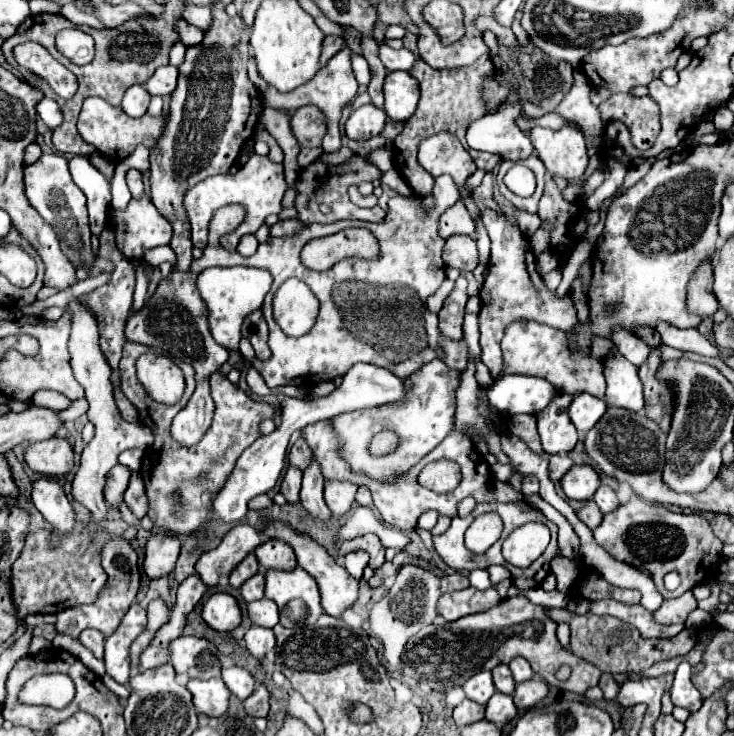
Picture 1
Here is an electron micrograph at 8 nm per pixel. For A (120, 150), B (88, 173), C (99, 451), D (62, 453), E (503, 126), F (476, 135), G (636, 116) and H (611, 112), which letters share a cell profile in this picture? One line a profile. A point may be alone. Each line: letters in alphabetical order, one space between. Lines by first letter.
A
B
C
D
E F
G H

